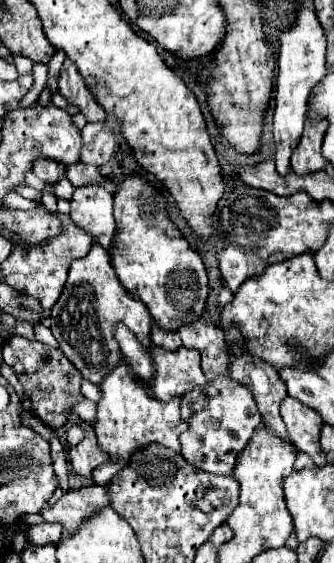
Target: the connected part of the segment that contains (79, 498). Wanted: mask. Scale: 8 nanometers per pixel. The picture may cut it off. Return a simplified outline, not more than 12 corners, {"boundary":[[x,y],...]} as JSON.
{"boundary":[[105,486],[65,492],[41,508],[45,522],[73,532],[93,510],[109,506]]}

